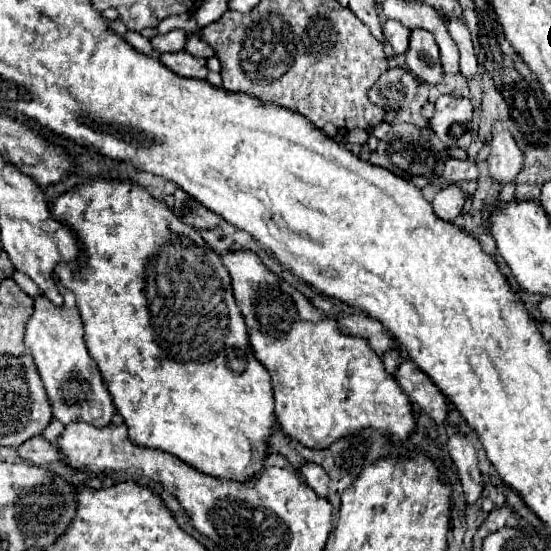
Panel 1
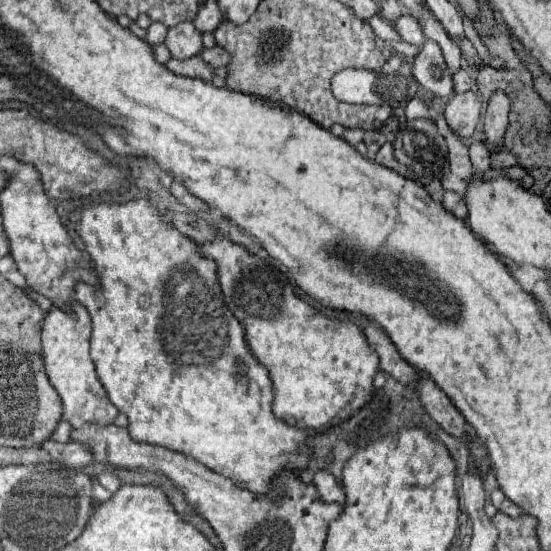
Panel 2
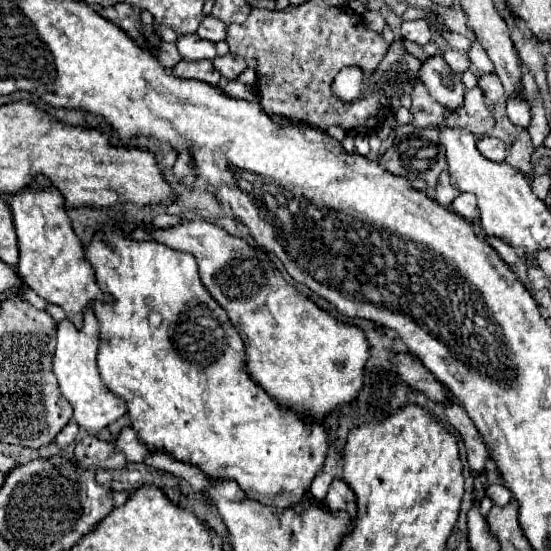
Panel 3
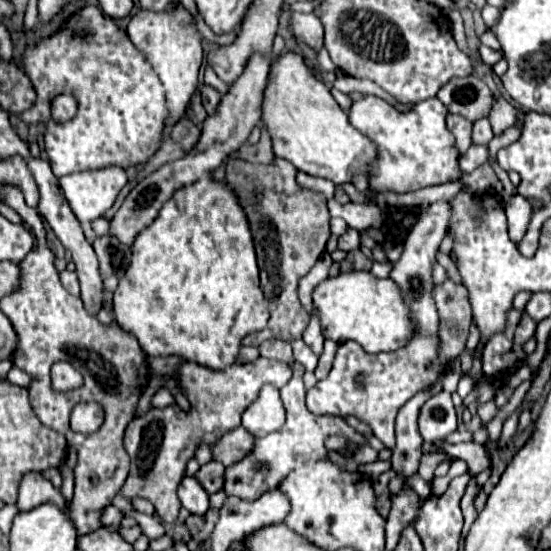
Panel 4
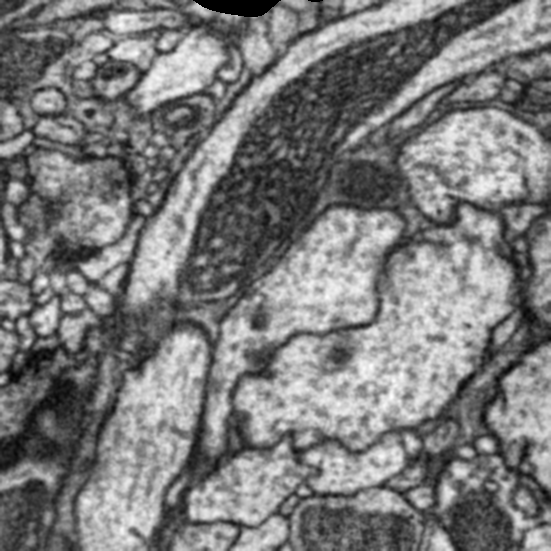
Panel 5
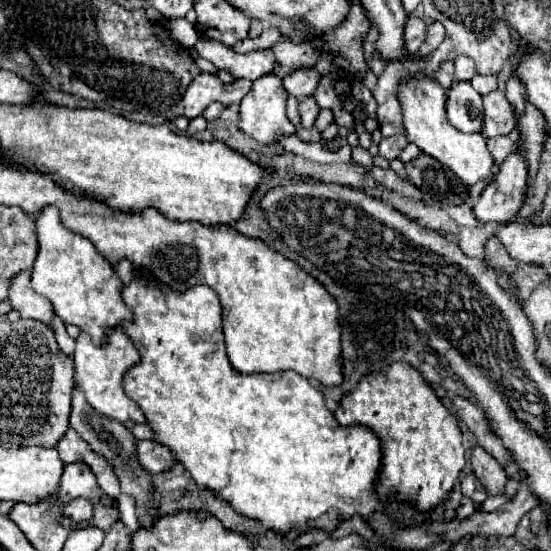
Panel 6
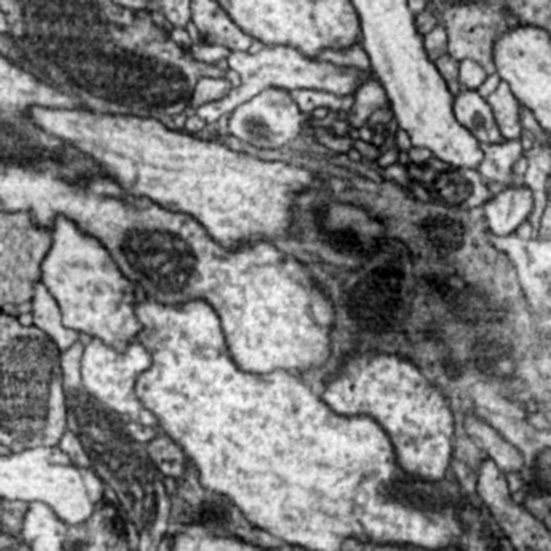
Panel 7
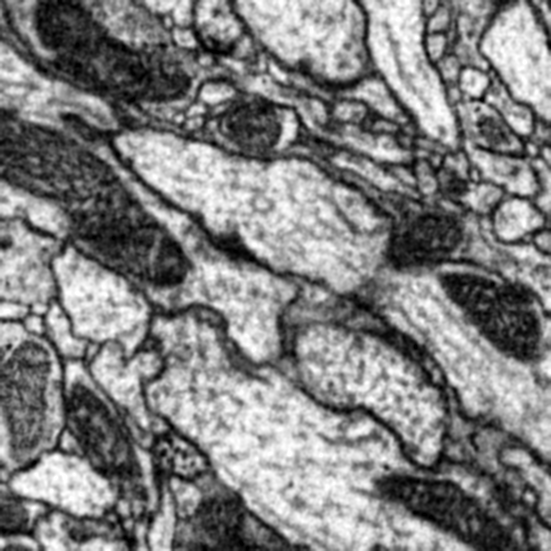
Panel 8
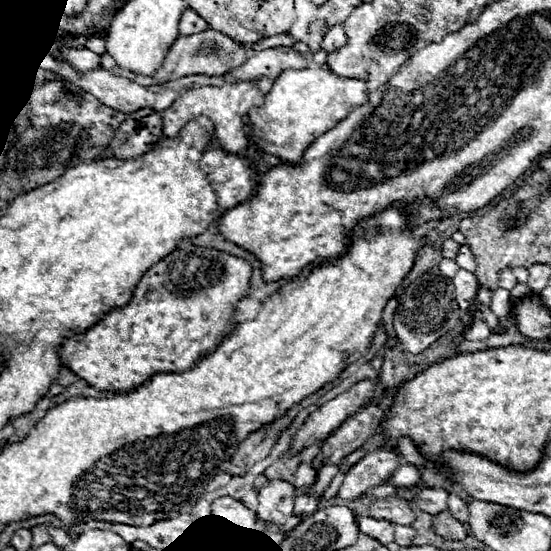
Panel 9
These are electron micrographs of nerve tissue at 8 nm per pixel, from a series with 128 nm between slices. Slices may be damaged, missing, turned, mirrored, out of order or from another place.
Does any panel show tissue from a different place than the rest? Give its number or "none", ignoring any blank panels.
4

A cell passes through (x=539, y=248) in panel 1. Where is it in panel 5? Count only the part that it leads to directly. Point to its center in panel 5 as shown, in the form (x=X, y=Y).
(x=192, y=67)

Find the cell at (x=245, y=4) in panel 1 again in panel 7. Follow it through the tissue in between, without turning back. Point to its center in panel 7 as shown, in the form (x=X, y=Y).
(x=215, y=27)

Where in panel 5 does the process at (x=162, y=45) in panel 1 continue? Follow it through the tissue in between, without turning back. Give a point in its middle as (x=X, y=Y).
(x=46, y=317)

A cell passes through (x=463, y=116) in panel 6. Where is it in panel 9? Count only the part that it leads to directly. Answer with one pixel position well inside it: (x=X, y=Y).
(x=328, y=529)

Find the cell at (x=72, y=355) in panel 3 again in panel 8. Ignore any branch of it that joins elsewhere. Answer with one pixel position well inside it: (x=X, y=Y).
(x=123, y=380)

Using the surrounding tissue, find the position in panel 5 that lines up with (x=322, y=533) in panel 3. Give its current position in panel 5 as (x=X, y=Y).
(x=536, y=255)

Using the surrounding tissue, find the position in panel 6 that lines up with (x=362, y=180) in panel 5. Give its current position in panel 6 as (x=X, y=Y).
(x=379, y=352)

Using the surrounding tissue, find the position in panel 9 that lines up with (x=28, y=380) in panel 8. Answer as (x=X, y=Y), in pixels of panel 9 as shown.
(x=266, y=7)

